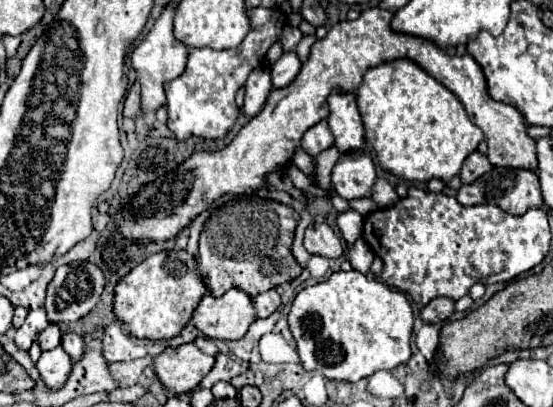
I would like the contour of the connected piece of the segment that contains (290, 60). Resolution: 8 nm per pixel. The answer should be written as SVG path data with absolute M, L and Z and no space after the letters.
M284 53L272 67L270 67L270 75L272 75L272 85L274 87L288 87L296 75L300 73L302 63L298 61L298 57L292 53Z

